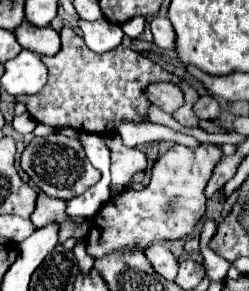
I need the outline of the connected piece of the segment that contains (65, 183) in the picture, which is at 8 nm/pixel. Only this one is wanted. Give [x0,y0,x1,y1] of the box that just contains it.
[21,132,101,202]

